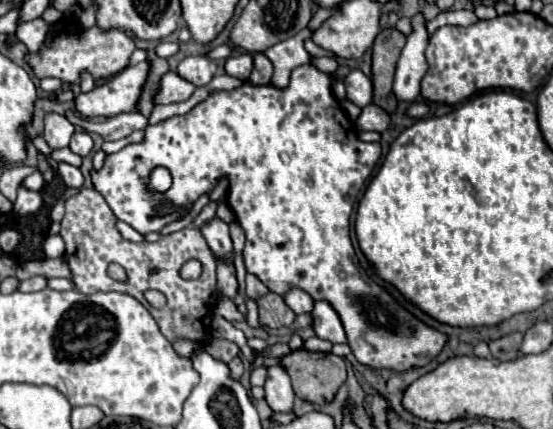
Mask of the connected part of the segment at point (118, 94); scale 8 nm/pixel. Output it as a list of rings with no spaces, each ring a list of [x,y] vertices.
[[[149,61],[127,67],[115,79],[95,87],[91,93],[79,93],[75,107],[83,117],[113,117],[119,113],[135,113],[141,89],[149,75]]]

